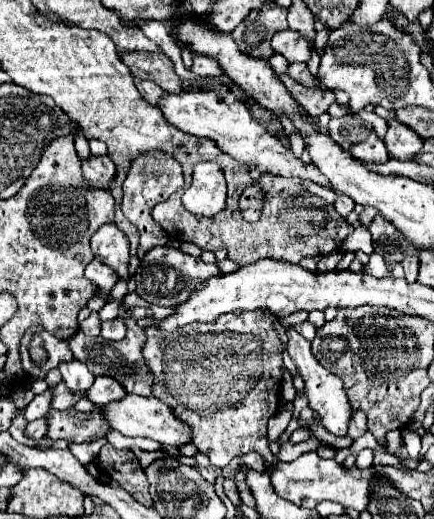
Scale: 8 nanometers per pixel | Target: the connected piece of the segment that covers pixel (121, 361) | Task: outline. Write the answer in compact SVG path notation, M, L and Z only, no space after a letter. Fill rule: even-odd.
M127 318L127 336L119 342L111 342L111 340L105 340L101 336L97 336L97 338L85 336L81 330L77 330L67 342L69 342L73 356L79 362L83 362L95 376L101 376L101 374L113 376L131 394L141 394L141 396L151 394L151 374L147 372L147 366L145 366L143 356L141 356L141 348L145 344L145 330L133 318Z

